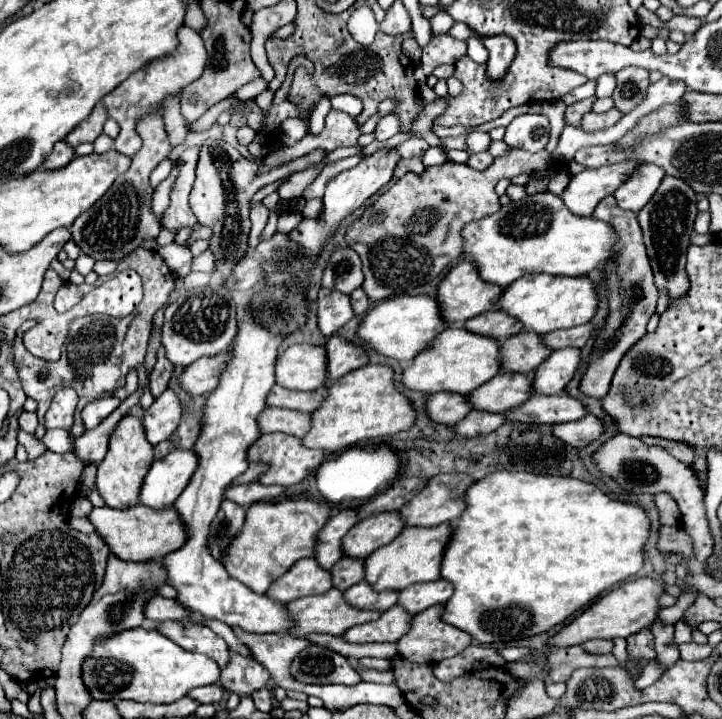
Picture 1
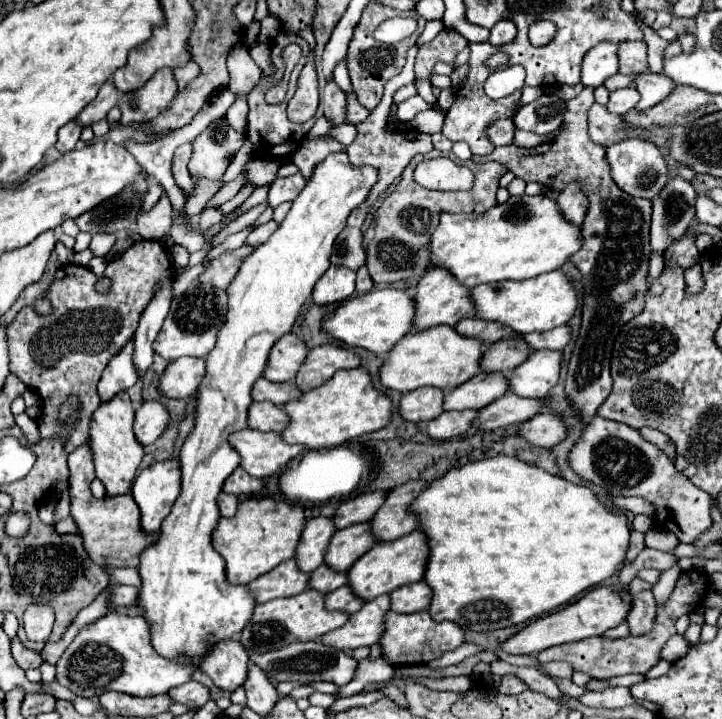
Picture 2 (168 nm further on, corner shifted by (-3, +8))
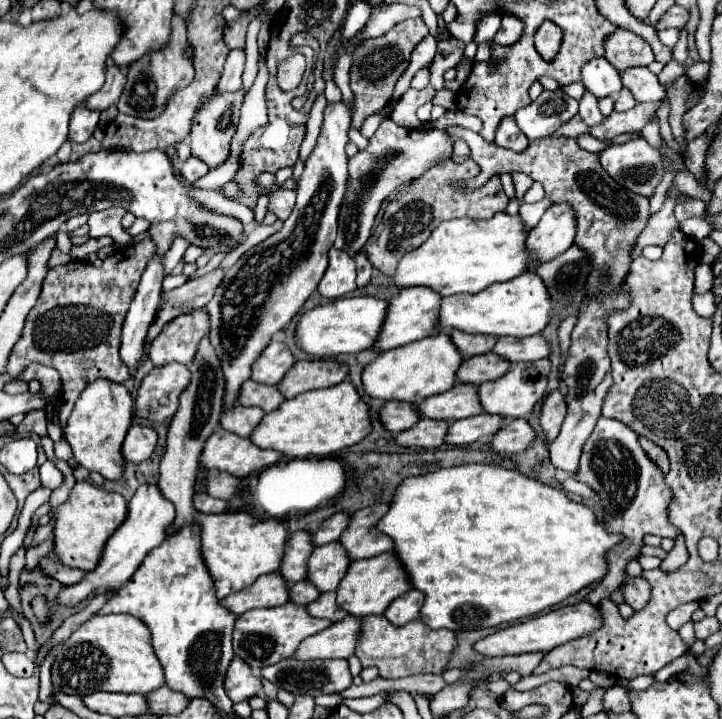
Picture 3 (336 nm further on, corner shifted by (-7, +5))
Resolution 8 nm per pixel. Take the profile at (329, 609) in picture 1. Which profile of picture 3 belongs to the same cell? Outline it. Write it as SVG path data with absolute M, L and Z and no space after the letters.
M286 602L276 608L256 608L248 610L246 614L238 616L236 626L234 626L234 652L252 666L252 672L260 676L260 670L268 664L276 664L282 658L290 658L300 642L312 634L322 632L324 628L332 626L330 620L324 618L314 618L304 610L306 606Z

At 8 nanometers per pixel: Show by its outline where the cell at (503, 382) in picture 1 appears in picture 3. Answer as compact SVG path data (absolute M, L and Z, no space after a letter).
M466 382L456 384L444 394L436 394L436 398L426 398L424 402L420 402L418 408L424 418L446 422L456 422L460 418L468 418L482 412L478 388Z

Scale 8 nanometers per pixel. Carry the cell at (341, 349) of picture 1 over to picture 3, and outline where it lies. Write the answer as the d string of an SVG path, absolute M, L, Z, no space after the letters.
M310 358L310 360L298 360L296 366L292 366L292 370L284 376L278 388L286 398L292 398L308 390L334 386L346 378L348 378L348 364L336 360Z

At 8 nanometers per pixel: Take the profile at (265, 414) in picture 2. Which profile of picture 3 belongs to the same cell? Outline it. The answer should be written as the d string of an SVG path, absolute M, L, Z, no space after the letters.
M234 406L232 410L228 410L228 412L222 414L220 426L222 426L224 430L230 430L230 432L242 436L242 438L248 438L248 436L254 432L254 428L262 422L264 414L266 414L266 412L260 410L260 408L256 408L256 406L254 406L254 408Z

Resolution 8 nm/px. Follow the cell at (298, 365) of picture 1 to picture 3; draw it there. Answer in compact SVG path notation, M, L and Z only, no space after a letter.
M272 340L264 354L256 360L256 366L252 370L252 380L260 384L276 386L286 376L286 372L296 364L296 356L290 352L290 348L284 342Z

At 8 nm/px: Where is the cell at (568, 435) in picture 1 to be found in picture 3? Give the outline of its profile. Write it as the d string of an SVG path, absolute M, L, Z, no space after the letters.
M516 418L506 422L500 432L492 438L492 448L496 452L508 452L508 454L516 454L522 452L526 448L532 446L536 438L534 428L528 424L528 420L524 418Z

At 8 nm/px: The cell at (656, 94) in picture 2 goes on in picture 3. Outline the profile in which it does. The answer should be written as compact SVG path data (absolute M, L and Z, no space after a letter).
M636 66L622 72L622 84L632 90L636 102L660 102L666 98L666 88L648 68Z

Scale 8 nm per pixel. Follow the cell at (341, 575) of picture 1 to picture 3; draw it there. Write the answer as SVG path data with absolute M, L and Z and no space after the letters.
M302 580L298 584L290 584L292 586L292 602L296 604L310 604L312 600L316 600L320 596L320 590L316 586L312 586L310 580Z

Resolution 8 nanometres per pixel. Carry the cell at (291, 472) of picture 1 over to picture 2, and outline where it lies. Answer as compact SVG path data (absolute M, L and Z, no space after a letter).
M256 429L234 431L228 437L228 443L240 455L240 467L248 475L260 479L282 473L288 461L304 451L304 447L284 443L280 433L264 433Z

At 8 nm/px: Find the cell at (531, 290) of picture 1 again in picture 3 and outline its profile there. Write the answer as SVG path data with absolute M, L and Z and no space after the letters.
M528 272L520 278L512 278L512 282L498 282L496 286L488 286L488 290L482 290L480 294L456 294L452 298L444 298L440 308L440 332L458 328L468 334L526 338L540 334L548 326L550 312L552 298L544 280L536 272Z

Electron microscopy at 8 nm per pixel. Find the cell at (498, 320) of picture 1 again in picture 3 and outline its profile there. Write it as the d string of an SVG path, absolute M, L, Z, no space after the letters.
M452 330L450 338L466 358L492 352L494 344L498 342L498 338L492 334L464 334L462 330Z

